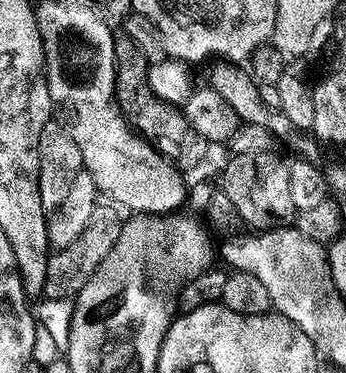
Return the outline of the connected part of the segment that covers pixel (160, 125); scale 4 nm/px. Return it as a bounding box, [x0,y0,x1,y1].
[115,34,206,164]

